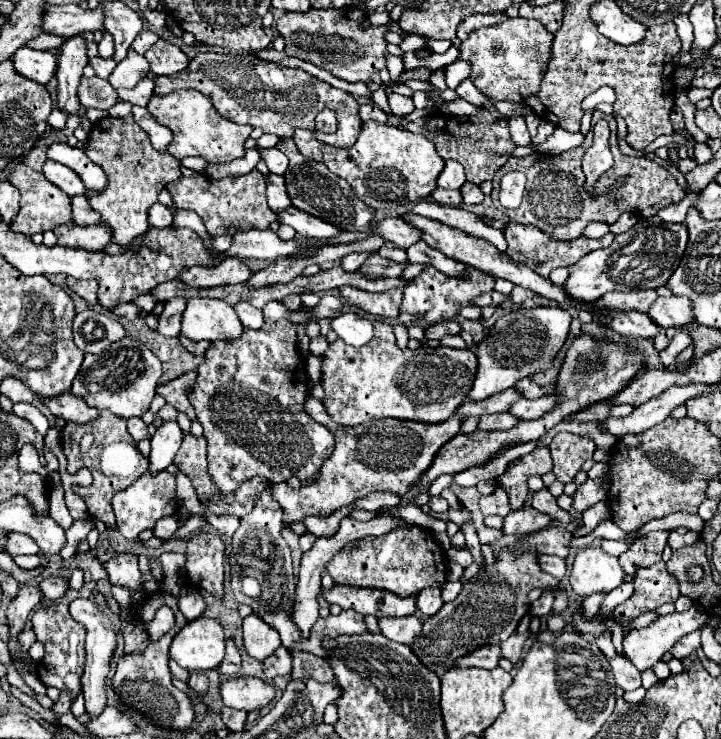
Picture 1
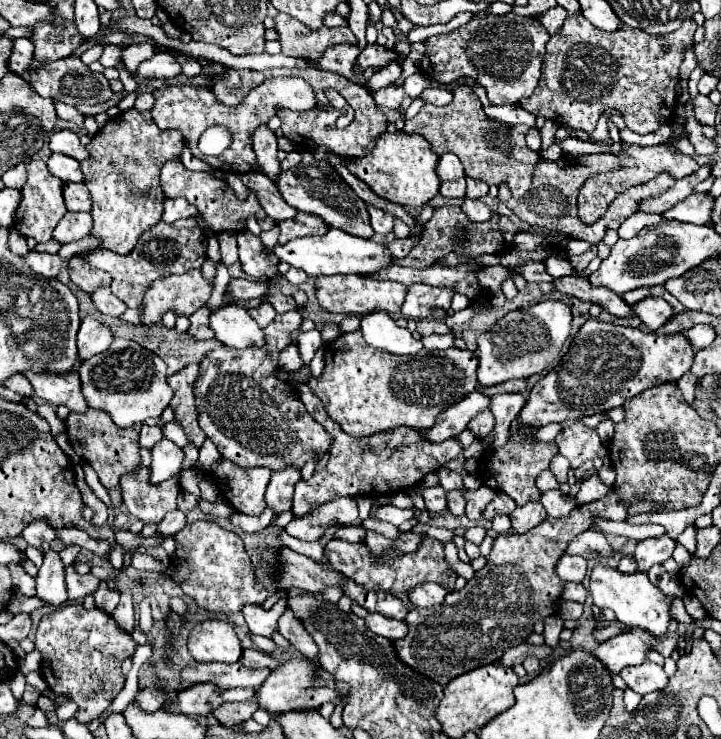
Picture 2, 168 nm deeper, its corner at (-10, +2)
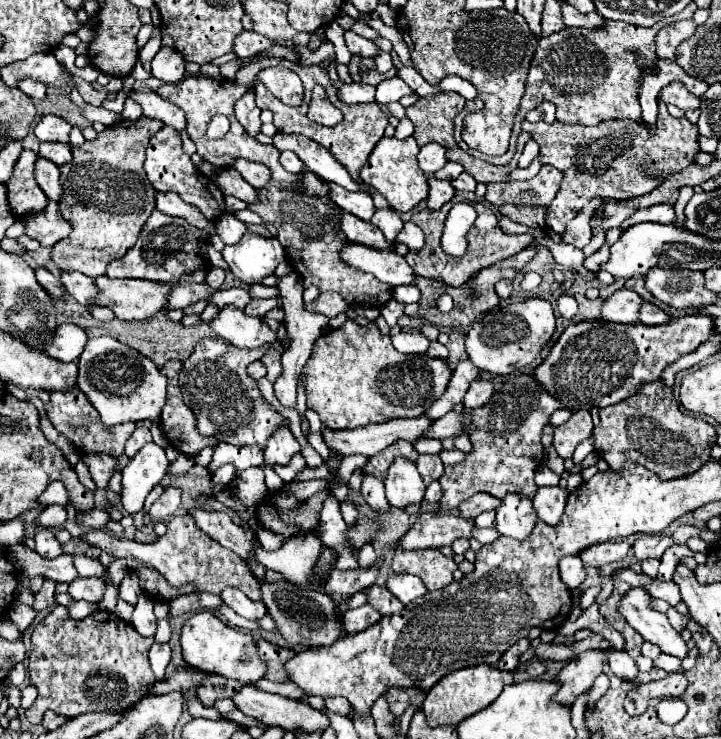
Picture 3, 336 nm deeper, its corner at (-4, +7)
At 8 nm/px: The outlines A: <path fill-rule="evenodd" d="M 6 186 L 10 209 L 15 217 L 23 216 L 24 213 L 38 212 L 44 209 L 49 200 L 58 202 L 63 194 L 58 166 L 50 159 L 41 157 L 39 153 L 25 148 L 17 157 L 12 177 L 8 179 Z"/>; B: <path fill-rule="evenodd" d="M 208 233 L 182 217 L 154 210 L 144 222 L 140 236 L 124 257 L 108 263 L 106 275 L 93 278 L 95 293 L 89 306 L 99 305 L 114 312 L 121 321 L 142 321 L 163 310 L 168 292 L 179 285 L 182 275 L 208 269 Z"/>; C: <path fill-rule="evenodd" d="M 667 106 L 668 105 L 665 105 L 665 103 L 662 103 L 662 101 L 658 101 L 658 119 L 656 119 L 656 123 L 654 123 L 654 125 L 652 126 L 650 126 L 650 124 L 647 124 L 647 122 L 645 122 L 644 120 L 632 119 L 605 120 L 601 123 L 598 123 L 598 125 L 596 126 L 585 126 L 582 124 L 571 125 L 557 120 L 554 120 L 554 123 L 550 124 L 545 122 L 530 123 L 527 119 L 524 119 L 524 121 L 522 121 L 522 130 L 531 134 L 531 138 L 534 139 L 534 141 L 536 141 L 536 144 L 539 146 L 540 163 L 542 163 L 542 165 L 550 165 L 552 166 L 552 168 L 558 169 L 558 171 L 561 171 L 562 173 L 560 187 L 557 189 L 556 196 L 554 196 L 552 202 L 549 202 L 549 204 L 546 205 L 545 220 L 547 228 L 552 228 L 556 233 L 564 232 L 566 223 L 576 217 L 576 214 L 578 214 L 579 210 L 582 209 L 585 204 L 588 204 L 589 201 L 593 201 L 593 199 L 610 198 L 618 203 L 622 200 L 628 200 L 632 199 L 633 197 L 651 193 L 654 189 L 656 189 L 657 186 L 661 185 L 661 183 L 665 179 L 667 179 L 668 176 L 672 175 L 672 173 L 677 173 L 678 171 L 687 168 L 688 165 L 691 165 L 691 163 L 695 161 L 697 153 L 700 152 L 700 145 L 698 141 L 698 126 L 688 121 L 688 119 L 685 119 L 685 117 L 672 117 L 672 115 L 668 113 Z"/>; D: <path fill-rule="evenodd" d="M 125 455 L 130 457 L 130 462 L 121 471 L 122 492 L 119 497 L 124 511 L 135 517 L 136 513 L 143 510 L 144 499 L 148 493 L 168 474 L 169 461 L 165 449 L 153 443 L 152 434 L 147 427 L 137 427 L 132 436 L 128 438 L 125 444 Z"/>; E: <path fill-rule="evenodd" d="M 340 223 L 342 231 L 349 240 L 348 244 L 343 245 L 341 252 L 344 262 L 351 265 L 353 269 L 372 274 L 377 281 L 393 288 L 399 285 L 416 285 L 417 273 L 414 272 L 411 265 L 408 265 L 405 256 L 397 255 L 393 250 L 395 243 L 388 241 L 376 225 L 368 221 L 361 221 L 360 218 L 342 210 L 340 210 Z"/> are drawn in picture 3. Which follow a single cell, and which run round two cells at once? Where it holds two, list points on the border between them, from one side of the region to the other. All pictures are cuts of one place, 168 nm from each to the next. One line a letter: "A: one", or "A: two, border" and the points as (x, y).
A: two, border (38, 153), (35, 158), (32, 175), (48, 200)
B: two, border (105, 275), (109, 278), (152, 280), (155, 283), (163, 283), (169, 289)
C: one
D: two, border (152, 443), (148, 442), (130, 459)
E: two, border (349, 242), (380, 249), (392, 249)

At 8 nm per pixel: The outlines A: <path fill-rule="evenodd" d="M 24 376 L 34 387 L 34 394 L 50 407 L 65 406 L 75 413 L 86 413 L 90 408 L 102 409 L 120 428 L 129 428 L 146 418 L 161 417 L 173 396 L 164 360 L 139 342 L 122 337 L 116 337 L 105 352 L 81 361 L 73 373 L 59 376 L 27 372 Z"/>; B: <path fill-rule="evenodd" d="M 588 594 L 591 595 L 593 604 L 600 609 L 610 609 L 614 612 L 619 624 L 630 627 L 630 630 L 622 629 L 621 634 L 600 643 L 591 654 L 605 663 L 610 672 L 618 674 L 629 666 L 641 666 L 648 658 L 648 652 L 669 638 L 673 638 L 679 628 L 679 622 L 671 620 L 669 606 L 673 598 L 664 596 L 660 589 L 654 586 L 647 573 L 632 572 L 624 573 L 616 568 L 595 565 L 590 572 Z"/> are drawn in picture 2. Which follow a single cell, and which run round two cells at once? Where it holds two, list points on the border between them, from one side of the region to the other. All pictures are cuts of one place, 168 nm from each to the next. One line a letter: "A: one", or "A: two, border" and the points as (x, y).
A: two, border (77, 369), (81, 393), (90, 407)
B: two, border (671, 620), (668, 623), (667, 630), (660, 634), (651, 633), (643, 628), (631, 629)

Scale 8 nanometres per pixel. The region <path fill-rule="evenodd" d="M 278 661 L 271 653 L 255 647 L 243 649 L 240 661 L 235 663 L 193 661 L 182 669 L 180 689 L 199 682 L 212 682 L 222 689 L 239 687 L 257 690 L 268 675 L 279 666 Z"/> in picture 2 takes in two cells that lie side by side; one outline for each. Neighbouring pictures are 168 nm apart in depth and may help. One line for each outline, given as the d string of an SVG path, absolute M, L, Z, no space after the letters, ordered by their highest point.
M247 647L242 650L239 662L249 669L268 668L273 671L279 666L278 661L279 660L273 658L271 653L266 653L255 647Z
M191 662L182 669L180 689L199 682L212 682L222 689L253 688L257 690L273 672L268 668L249 669L242 663L199 663Z

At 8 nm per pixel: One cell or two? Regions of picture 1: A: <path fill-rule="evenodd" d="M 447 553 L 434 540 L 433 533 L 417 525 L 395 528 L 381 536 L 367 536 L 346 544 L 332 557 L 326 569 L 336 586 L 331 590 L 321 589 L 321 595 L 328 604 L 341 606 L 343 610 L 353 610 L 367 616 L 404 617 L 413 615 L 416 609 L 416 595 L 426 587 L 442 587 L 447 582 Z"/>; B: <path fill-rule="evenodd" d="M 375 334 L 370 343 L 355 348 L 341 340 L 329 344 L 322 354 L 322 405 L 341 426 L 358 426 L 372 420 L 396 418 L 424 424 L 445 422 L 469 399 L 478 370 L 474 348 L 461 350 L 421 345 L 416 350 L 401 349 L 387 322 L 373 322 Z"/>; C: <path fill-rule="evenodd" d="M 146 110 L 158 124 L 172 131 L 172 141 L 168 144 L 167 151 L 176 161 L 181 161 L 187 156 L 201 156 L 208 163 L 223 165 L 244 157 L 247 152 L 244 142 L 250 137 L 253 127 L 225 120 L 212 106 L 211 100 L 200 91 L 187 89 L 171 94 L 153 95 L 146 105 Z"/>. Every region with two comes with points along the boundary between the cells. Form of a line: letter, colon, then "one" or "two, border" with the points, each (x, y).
A: two, border (336, 584), (348, 583), (357, 587), (383, 589), (400, 596), (415, 596)
B: one
C: one

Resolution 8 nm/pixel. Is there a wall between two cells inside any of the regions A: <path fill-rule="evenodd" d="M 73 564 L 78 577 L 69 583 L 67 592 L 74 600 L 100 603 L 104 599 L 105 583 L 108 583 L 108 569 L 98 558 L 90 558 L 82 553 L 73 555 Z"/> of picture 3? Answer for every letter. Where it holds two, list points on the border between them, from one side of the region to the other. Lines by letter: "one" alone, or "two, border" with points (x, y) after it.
A: two, border (78, 576), (94, 576), (104, 583)

